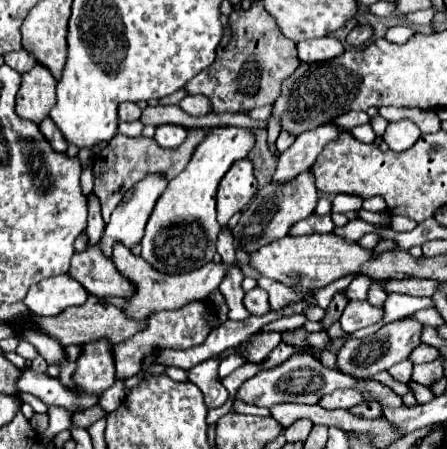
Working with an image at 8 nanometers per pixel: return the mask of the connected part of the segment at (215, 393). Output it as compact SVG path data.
M212 357L206 359L202 363L198 363L196 367L192 367L188 371L188 381L196 383L196 387L200 387L200 391L204 393L204 401L208 405L208 409L216 409L222 407L228 401L228 391L222 385L222 379L218 375L218 365L222 363L222 359Z

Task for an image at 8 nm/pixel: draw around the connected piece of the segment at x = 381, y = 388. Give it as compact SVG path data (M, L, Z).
M292 355L282 365L274 367L274 369L268 369L268 371L260 371L258 375L254 375L252 379L248 379L240 385L234 399L256 405L256 407L272 407L272 405L278 405L278 403L306 403L306 405L312 405L312 403L318 403L322 395L332 393L334 389L344 389L344 387L354 387L354 385L366 387L386 407L400 407L402 405L402 397L392 393L392 389L388 389L386 385L382 385L378 381L354 379L346 373L336 371L336 369L328 369L310 355Z

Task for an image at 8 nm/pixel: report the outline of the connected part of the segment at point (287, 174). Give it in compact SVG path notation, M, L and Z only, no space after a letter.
M320 125L316 129L310 129L308 133L300 133L300 137L296 137L296 141L280 155L272 181L278 185L286 185L294 177L298 177L314 163L324 145L334 141L340 133L342 131L334 125Z

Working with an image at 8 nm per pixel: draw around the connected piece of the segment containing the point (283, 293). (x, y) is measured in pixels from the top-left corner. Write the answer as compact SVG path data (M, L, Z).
M260 277L258 285L268 291L268 295L270 295L270 307L272 309L280 309L280 307L284 307L284 305L288 305L292 301L300 301L300 299L306 299L306 297L312 295L312 293L298 295L294 289L290 289L286 285L280 285L278 281L272 281L272 279L266 279L266 277Z

